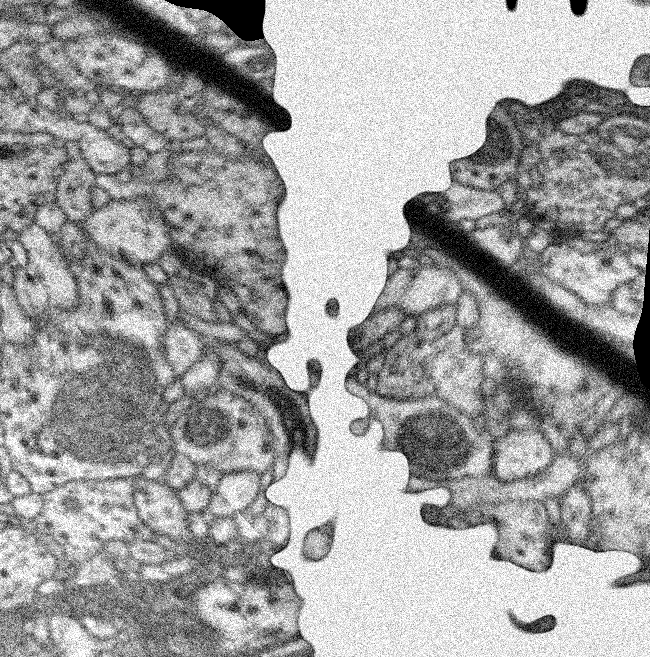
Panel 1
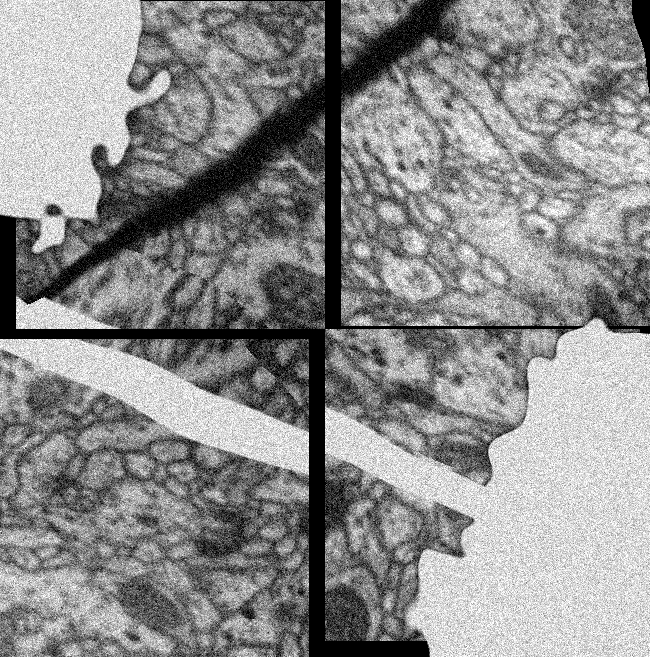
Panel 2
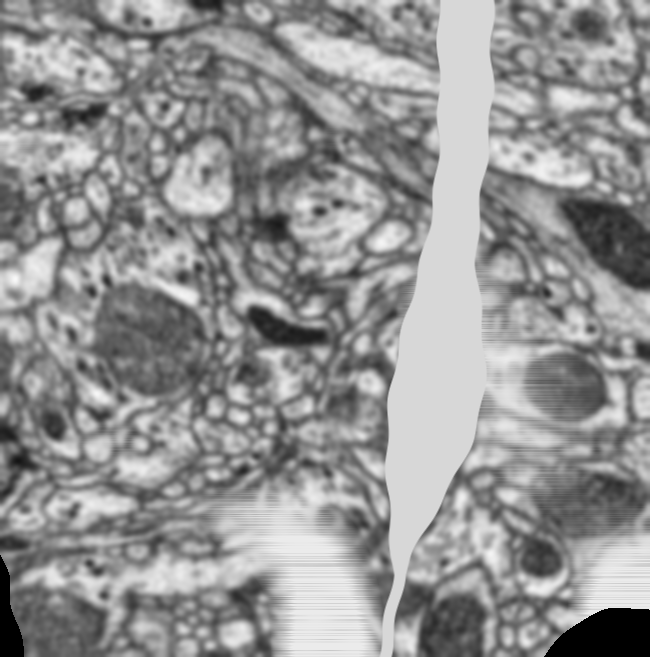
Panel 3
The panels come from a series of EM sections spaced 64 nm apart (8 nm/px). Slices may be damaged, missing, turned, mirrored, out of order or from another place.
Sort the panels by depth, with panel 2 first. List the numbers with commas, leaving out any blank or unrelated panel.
2, 3, 1

